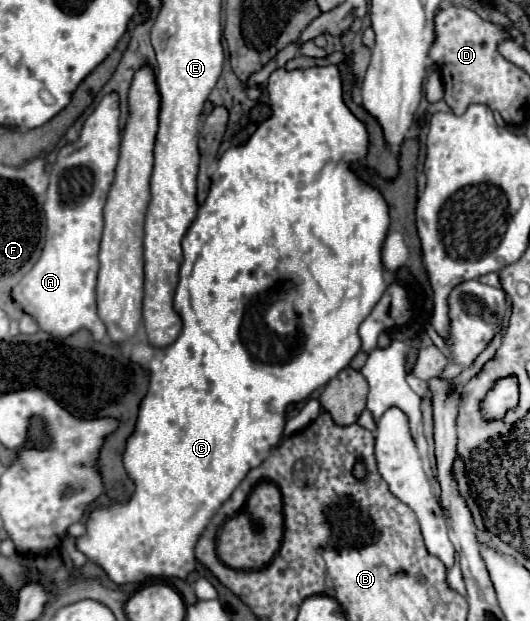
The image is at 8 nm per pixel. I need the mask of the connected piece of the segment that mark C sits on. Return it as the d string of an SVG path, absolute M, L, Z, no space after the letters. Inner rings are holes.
M315 66L305 70L275 70L267 80L267 94L271 102L271 116L257 126L257 130L249 136L249 140L241 146L231 146L217 162L217 170L211 176L211 190L205 204L199 208L195 222L187 230L181 246L183 246L183 264L179 286L175 292L173 308L183 320L183 332L179 338L167 348L147 348L143 342L133 344L131 360L149 372L149 388L145 398L139 402L139 414L133 434L127 438L123 450L123 466L133 482L135 490L131 498L121 504L111 500L109 506L97 506L89 512L87 532L75 538L75 548L83 552L91 562L101 566L105 574L117 584L137 584L149 578L181 578L185 580L189 572L195 570L195 544L211 522L217 508L231 496L231 492L239 486L245 474L259 466L265 456L277 446L285 426L285 406L307 400L317 388L325 386L331 378L335 378L353 356L361 350L361 338L357 334L359 324L369 316L377 300L383 296L385 268L381 262L381 248L389 228L389 206L381 192L369 184L365 184L353 170L353 162L361 162L367 158L369 150L369 134L365 124L353 116L353 112L343 102L343 82L339 66Z

